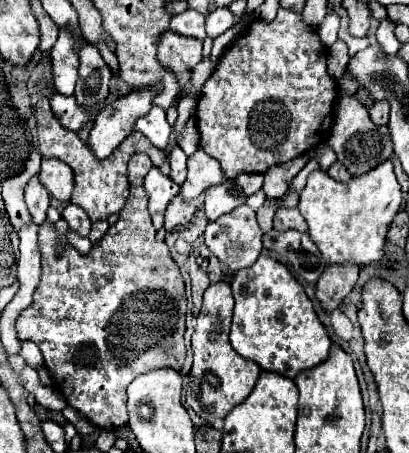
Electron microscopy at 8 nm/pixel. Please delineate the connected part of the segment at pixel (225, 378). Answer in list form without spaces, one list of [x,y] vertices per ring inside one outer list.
[[[224,281],[210,285],[204,293],[204,305],[196,319],[198,325],[192,335],[194,363],[190,371],[190,383],[186,389],[186,403],[196,411],[198,417],[202,417],[210,425],[218,419],[224,419],[234,405],[242,403],[252,393],[262,371],[260,365],[238,355],[228,341],[232,309],[234,309],[232,287]]]

